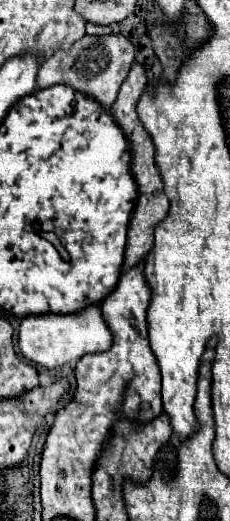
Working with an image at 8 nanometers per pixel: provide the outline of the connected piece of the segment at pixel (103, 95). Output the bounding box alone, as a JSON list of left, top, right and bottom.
[37,34,135,110]

